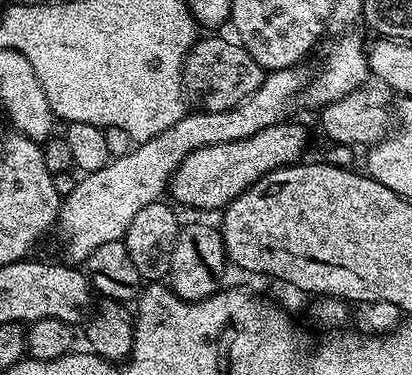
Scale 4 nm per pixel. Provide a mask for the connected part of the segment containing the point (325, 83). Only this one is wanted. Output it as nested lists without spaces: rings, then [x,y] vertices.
[[[345,32],[332,39],[333,47],[326,52],[325,63],[314,74],[305,64],[270,70],[259,89],[237,106],[227,111],[186,113],[184,118],[171,124],[167,132],[159,132],[159,136],[134,145],[129,153],[114,157],[103,169],[86,173],[78,181],[75,192],[64,195],[57,214],[55,230],[65,241],[64,257],[70,263],[81,264],[99,244],[122,241],[127,228],[131,228],[131,220],[168,191],[174,172],[193,150],[255,136],[255,132],[263,132],[263,128],[271,128],[271,124],[290,121],[300,106],[324,108],[362,89],[371,78],[367,42],[353,33],[357,32]]]

